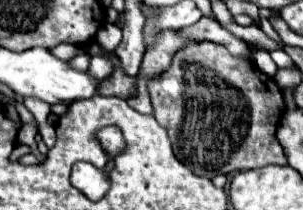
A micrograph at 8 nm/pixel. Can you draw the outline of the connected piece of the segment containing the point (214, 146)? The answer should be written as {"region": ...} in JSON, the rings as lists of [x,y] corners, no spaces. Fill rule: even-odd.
{"region":[[[197,42],[179,50],[173,58],[171,70],[149,82],[149,94],[155,120],[167,128],[169,140],[179,162],[189,166],[195,174],[213,178],[217,174],[239,172],[247,168],[261,168],[269,164],[285,166],[287,158],[275,138],[279,118],[285,110],[285,96],[275,86],[273,78],[261,80],[261,72],[247,58],[229,54],[229,50],[215,42]]]}

